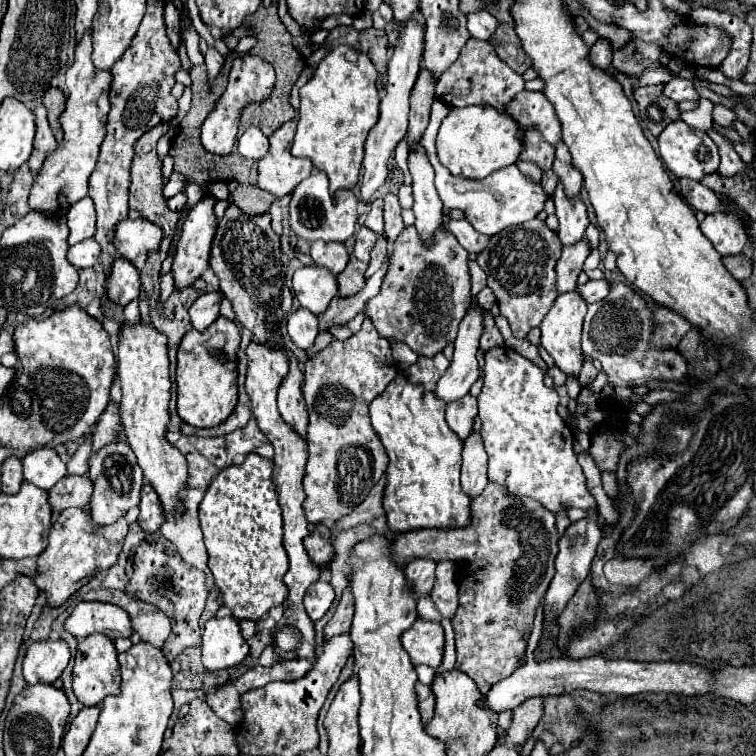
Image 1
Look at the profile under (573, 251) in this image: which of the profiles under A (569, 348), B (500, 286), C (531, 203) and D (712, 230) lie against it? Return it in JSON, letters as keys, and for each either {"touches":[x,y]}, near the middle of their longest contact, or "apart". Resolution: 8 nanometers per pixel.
{"A":{"touches":[567,291]},"B":{"touches":[555,269]},"C":"apart","D":"apart"}

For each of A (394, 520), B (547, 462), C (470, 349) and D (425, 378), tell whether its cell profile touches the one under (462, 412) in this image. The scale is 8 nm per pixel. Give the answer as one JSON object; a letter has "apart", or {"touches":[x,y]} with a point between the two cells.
{"A":{"touches":[448,425]},"B":{"touches":[477,405]},"C":{"touches":[457,399]},"D":"apart"}

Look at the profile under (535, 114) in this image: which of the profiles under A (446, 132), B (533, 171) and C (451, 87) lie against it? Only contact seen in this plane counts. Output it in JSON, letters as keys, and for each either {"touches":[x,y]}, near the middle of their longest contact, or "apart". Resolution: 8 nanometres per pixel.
{"A":{"touches":[512,117]},"B":"apart","C":{"touches":[511,99]}}

